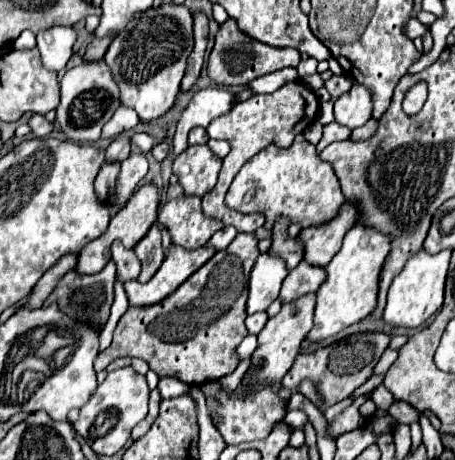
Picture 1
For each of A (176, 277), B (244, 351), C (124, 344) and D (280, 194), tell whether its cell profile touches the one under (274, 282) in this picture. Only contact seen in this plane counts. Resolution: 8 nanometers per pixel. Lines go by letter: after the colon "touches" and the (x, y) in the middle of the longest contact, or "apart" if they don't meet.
A: apart
B: apart
C: touches (247, 293)
D: apart

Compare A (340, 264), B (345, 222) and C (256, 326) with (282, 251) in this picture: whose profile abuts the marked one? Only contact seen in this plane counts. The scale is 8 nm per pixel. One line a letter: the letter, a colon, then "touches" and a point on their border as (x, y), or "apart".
A: apart
B: touches (301, 246)
C: apart

